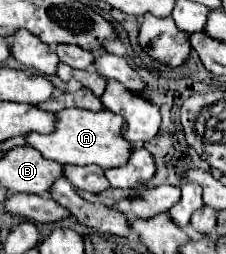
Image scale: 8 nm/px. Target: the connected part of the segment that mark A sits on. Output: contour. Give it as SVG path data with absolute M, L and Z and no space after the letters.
M68 108L56 112L56 130L52 134L28 134L28 142L48 160L76 166L96 164L102 168L116 168L124 166L132 154L132 144L124 138L122 128L124 118L108 110L90 112L82 108Z

